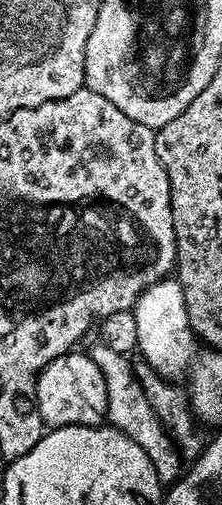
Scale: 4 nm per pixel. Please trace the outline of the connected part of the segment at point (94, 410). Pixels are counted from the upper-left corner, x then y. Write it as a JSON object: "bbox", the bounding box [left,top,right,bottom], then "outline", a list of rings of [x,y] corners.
{"bbox":[36,350,106,429],"outline":[[[73,350],[54,358],[36,377],[36,405],[49,429],[62,426],[94,426],[105,423],[106,384],[87,351]]]}

